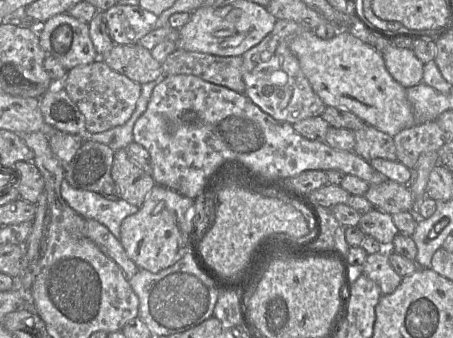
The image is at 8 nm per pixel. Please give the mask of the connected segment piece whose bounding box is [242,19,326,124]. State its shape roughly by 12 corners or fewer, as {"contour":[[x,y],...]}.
{"contour":[[277,20],[242,55],[244,94],[290,124],[326,108],[290,50],[309,29]]}

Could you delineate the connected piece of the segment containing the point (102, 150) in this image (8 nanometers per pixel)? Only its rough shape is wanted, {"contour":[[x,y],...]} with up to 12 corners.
{"contour":[[85,139],[64,165],[75,189],[109,200],[119,195],[111,175],[114,153]]}

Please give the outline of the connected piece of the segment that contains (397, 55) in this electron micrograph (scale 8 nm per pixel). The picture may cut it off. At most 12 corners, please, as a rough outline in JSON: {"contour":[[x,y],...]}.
{"contour":[[391,44],[382,56],[403,87],[422,82],[424,63],[411,48]]}

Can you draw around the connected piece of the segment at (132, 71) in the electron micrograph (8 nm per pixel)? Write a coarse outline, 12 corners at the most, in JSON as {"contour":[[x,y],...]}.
{"contour":[[114,44],[99,58],[141,85],[162,76],[162,64],[138,44]]}

